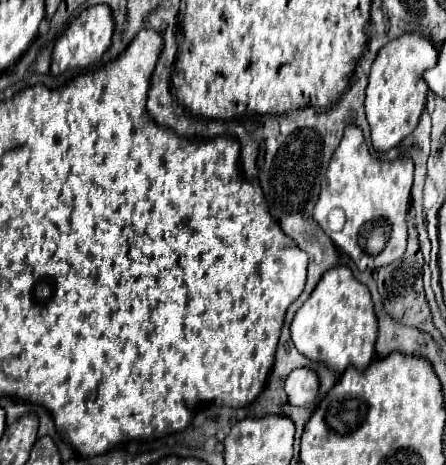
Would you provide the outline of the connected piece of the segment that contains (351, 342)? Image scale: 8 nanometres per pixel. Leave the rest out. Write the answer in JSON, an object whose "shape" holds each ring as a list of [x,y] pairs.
{"shape":[[[338,265],[328,269],[328,273],[324,273],[324,277],[318,281],[308,301],[298,309],[290,331],[294,345],[302,355],[324,363],[336,373],[344,373],[348,365],[366,369],[366,365],[372,363],[376,325],[378,323],[368,287],[360,283],[348,267]]]}

